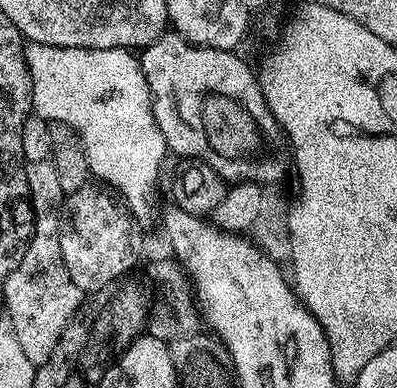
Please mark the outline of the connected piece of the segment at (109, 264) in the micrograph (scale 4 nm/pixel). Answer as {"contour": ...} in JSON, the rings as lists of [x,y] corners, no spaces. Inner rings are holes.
{"contour":[[[89,186],[71,192],[61,208],[59,242],[62,258],[70,278],[85,294],[111,287],[111,283],[130,271],[140,258],[142,238],[136,230],[135,220],[113,197],[103,198],[103,191],[103,187]]]}

